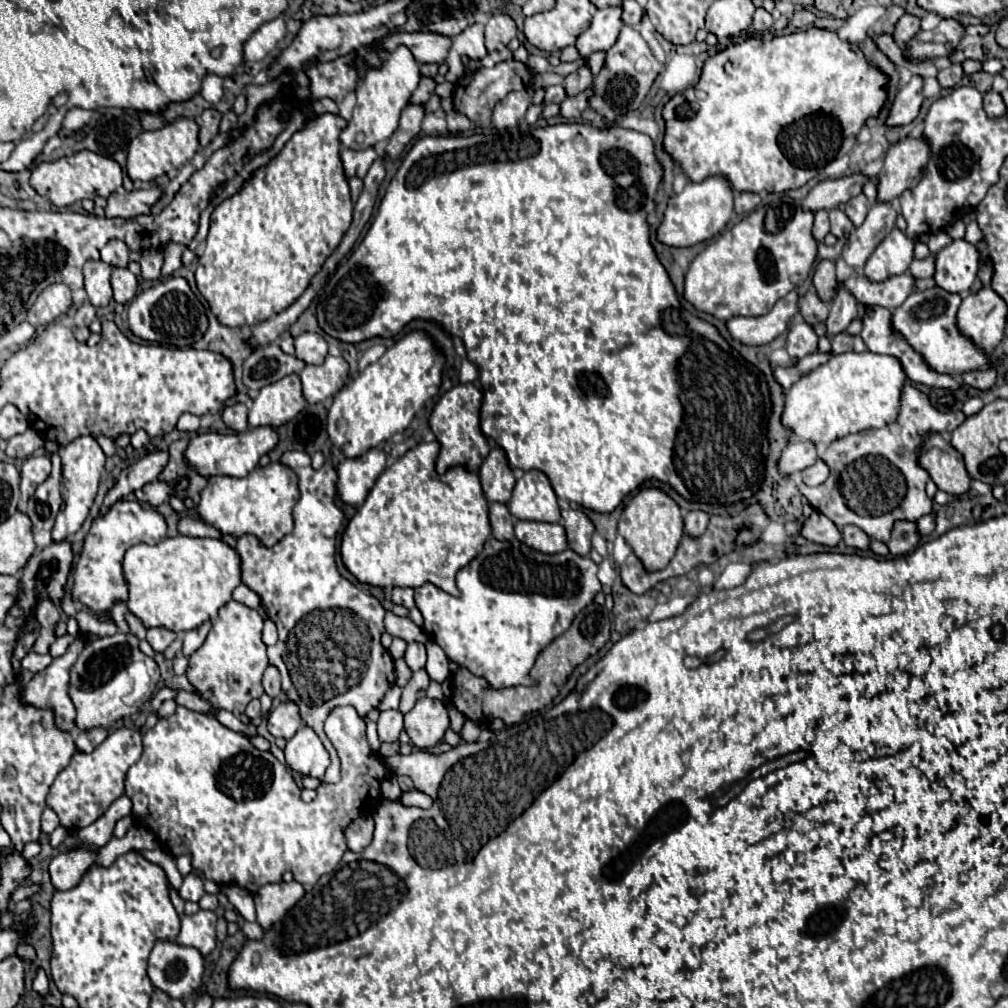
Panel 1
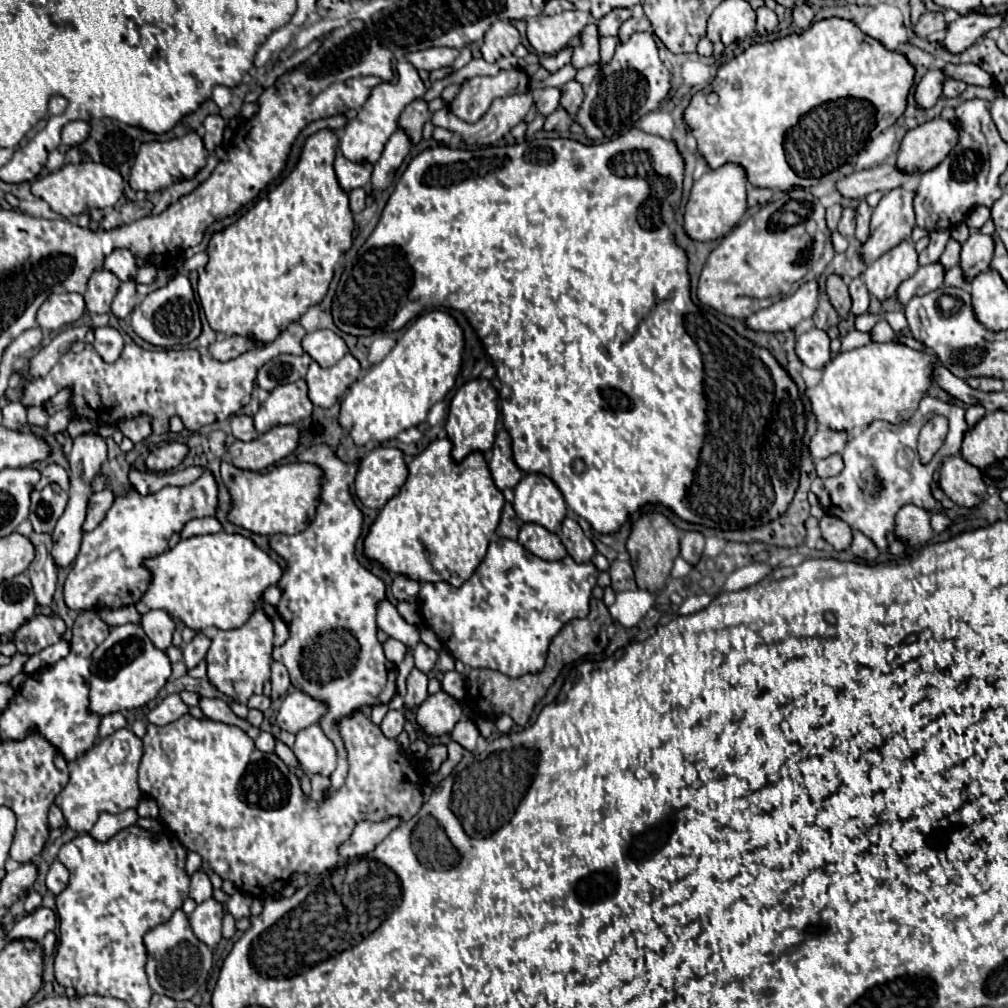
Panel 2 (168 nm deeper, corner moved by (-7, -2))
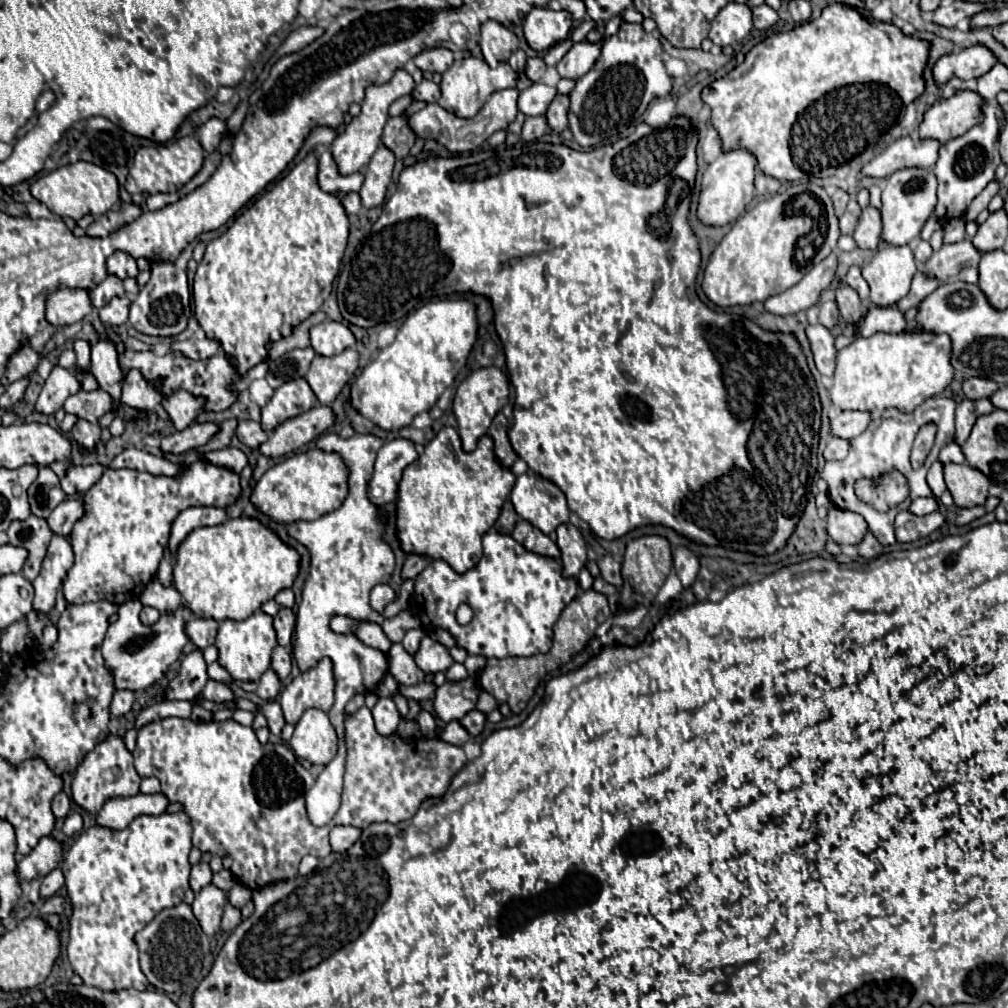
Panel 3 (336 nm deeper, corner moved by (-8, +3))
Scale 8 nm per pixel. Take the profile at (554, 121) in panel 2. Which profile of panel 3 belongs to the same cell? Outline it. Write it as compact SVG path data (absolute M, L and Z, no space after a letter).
M543 115L527 117L527 121L525 121L523 129L521 129L521 137L523 137L523 141L537 141L547 131L549 131L549 125L547 125L547 119Z

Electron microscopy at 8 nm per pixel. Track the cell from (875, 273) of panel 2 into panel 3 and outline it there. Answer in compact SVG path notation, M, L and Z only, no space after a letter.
M907 245L881 247L871 263L863 267L863 279L871 287L871 301L879 307L891 307L905 297L915 273L917 263Z

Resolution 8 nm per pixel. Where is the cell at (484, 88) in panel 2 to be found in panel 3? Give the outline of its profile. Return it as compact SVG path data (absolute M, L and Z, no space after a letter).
M467 57L461 61L455 61L445 73L443 73L443 81L441 81L441 99L439 105L451 113L455 113L457 117L475 117L479 113L479 109L485 105L487 97L499 89L507 89L507 87L515 87L517 83L517 73L511 71L509 63L501 63L497 69L491 69L483 59L475 59L475 57Z

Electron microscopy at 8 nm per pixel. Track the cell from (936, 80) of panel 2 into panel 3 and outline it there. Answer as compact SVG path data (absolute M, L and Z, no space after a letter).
M975 45L969 49L961 49L951 55L943 55L933 65L933 79L937 85L945 85L951 77L959 79L977 79L987 73L995 65L993 53L989 49Z

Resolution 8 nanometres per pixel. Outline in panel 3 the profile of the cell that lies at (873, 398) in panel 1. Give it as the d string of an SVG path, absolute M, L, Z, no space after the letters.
M901 331L901 333L877 333L873 337L855 337L853 343L837 353L837 367L833 375L833 387L829 397L841 411L883 411L897 407L903 413L911 413L921 401L939 395L953 379L953 367L949 363L949 337L933 335L921 331Z

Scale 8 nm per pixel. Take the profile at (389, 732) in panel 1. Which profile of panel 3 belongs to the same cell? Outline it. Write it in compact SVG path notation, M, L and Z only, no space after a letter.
M381 697L373 707L375 727L381 735L393 735L401 723L401 715L391 697Z

